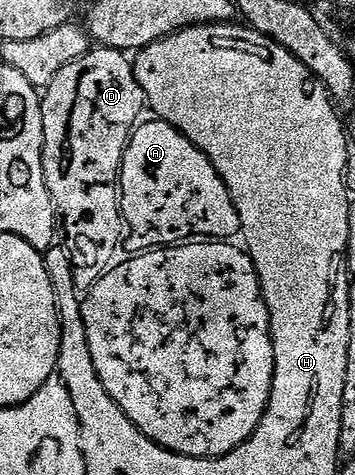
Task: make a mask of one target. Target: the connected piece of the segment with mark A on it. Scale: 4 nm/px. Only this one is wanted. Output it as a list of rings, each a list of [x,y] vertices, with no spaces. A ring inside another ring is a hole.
[[[155,124],[150,127],[143,127],[142,131],[135,137],[131,151],[127,151],[127,167],[123,167],[123,207],[127,207],[127,219],[131,223],[139,226],[133,233],[131,243],[139,250],[123,261],[123,267],[119,271],[111,271],[95,291],[91,291],[91,299],[87,299],[87,316],[85,321],[85,337],[89,337],[89,353],[93,353],[93,365],[97,369],[97,377],[101,377],[101,385],[117,401],[117,405],[137,425],[145,437],[152,439],[157,445],[161,445],[167,451],[172,451],[178,455],[188,455],[194,459],[220,459],[223,455],[228,455],[233,449],[237,449],[249,438],[257,429],[261,417],[267,408],[267,402],[271,396],[271,386],[275,376],[275,346],[271,340],[271,318],[267,303],[263,300],[263,290],[259,284],[259,279],[255,275],[255,266],[251,258],[244,258],[237,253],[228,255],[213,248],[218,239],[227,239],[231,231],[235,231],[235,226],[239,221],[233,221],[229,217],[231,213],[219,213],[221,217],[205,217],[203,229],[193,229],[191,235],[181,235],[175,241],[161,241],[159,233],[163,229],[157,229],[163,221],[161,217],[173,219],[173,201],[179,201],[179,179],[183,181],[183,169],[189,169],[189,149],[197,149],[193,141],[186,139],[173,125],[167,127]],[[145,225],[150,225],[152,230],[146,231]],[[199,245],[206,245],[205,251],[199,251]]]

